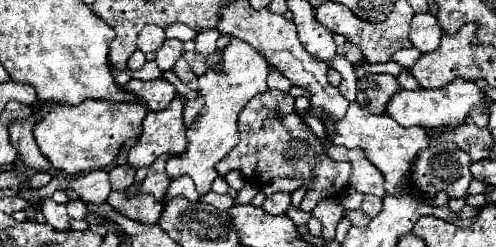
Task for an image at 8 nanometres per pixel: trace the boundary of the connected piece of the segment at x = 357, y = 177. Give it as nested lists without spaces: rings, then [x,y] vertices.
[[[326,135],[326,141],[322,143],[324,151],[334,161],[350,161],[352,163],[352,177],[350,185],[360,193],[372,193],[378,197],[384,197],[384,179],[382,173],[364,157],[362,149],[344,149],[338,145],[332,145],[332,139]]]

